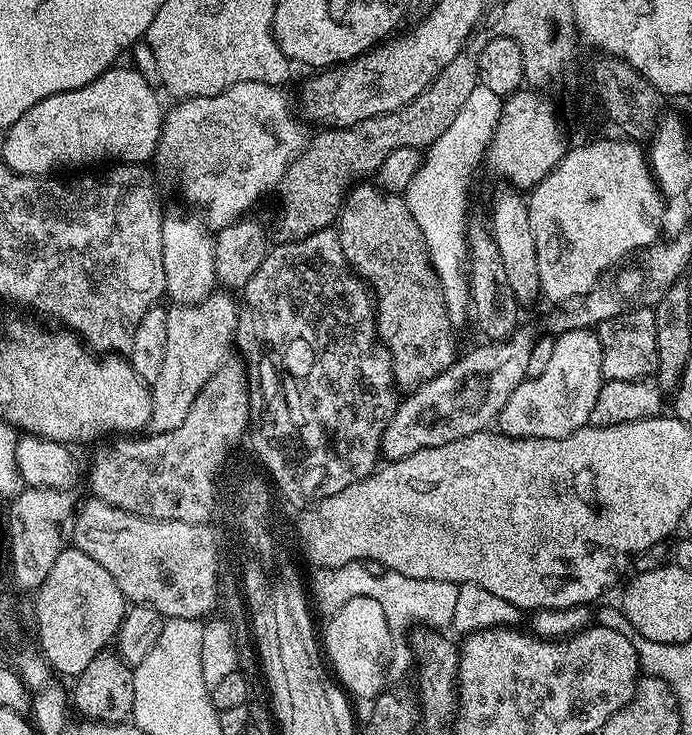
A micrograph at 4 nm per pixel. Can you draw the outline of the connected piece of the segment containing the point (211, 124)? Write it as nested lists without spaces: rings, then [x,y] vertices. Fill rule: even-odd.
[[[240,82],[213,96],[176,100],[173,108],[163,113],[155,163],[176,171],[181,194],[208,211],[206,223],[209,229],[219,230],[241,219],[251,204],[258,203],[260,196],[279,185],[293,160],[308,147],[310,135],[304,129],[305,121],[294,111],[293,101],[292,104],[288,101],[284,91],[283,87],[274,84]]]

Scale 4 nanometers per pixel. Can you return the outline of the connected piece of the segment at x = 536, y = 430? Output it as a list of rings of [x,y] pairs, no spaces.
[[[587,327],[561,332],[553,339],[552,345],[554,354],[550,354],[546,370],[522,381],[502,408],[498,428],[504,435],[514,438],[562,438],[566,434],[574,434],[574,430],[585,427],[591,421],[594,402],[598,402],[600,385],[605,381],[602,374],[602,342],[599,331]]]

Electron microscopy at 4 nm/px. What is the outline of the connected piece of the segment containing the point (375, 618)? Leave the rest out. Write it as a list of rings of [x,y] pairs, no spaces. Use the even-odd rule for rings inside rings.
[[[365,596],[350,598],[350,602],[346,602],[345,606],[337,609],[335,615],[329,617],[327,624],[326,632],[324,634],[323,631],[322,634],[322,646],[337,681],[349,695],[353,697],[356,695],[358,699],[365,702],[375,700],[381,692],[385,691],[384,667],[386,669],[389,667],[390,653],[394,648],[394,633],[390,630],[382,606],[374,598]]]

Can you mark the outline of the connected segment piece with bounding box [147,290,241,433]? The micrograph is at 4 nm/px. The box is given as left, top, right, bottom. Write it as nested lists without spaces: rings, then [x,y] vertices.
[[[216,290],[197,304],[177,304],[167,309],[166,358],[162,358],[162,374],[150,384],[152,413],[147,426],[149,433],[169,432],[182,426],[206,382],[210,382],[212,375],[229,359],[228,347],[233,347],[241,314],[237,297],[235,300],[232,296],[235,295]]]

